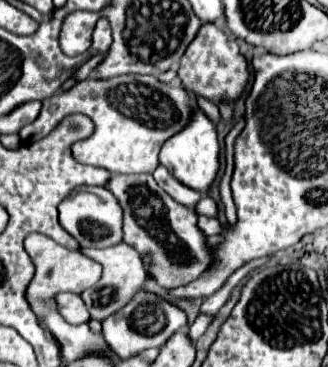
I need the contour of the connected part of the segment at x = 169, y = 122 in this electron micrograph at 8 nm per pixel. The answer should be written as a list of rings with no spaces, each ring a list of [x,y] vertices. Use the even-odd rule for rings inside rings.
[[[126,74],[126,76],[118,76],[118,78],[108,78],[108,80],[88,78],[88,80],[78,82],[74,88],[70,88],[66,92],[58,92],[58,94],[50,96],[50,100],[44,100],[38,120],[34,120],[26,128],[22,128],[22,132],[18,136],[20,136],[22,144],[30,144],[30,142],[36,142],[36,140],[42,140],[44,136],[48,136],[66,116],[86,114],[94,122],[94,132],[86,140],[76,142],[74,158],[78,162],[104,168],[110,174],[114,174],[114,172],[154,172],[154,168],[158,166],[160,146],[170,136],[174,136],[174,132],[180,132],[182,126],[186,126],[186,120],[190,118],[190,108],[194,108],[194,106],[196,106],[196,102],[188,96],[188,92],[180,84],[176,84],[176,86],[162,84],[154,76]]]

